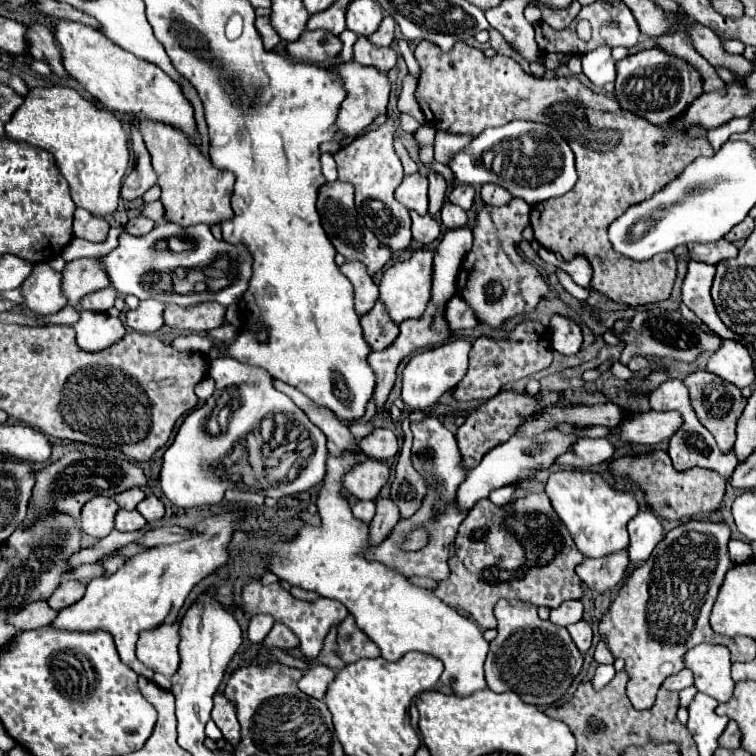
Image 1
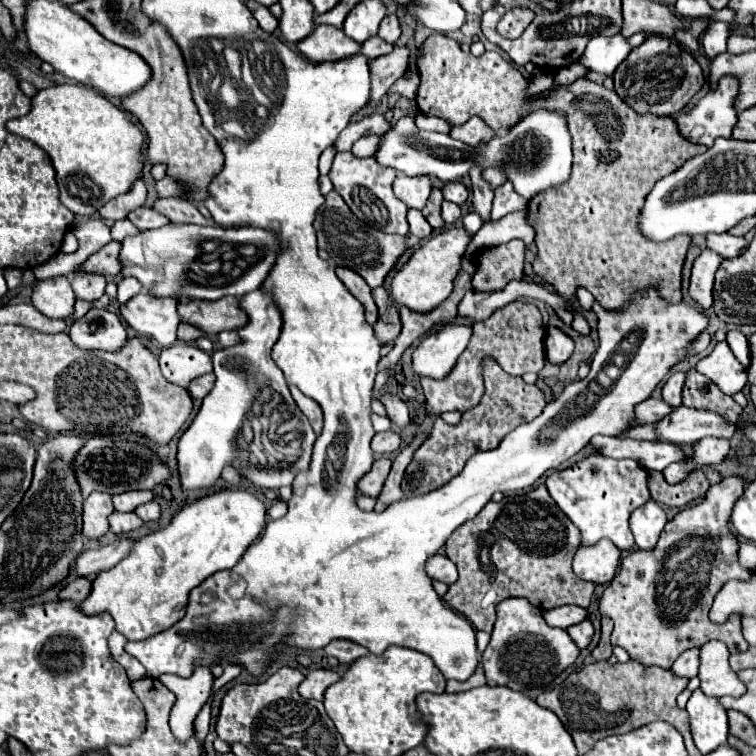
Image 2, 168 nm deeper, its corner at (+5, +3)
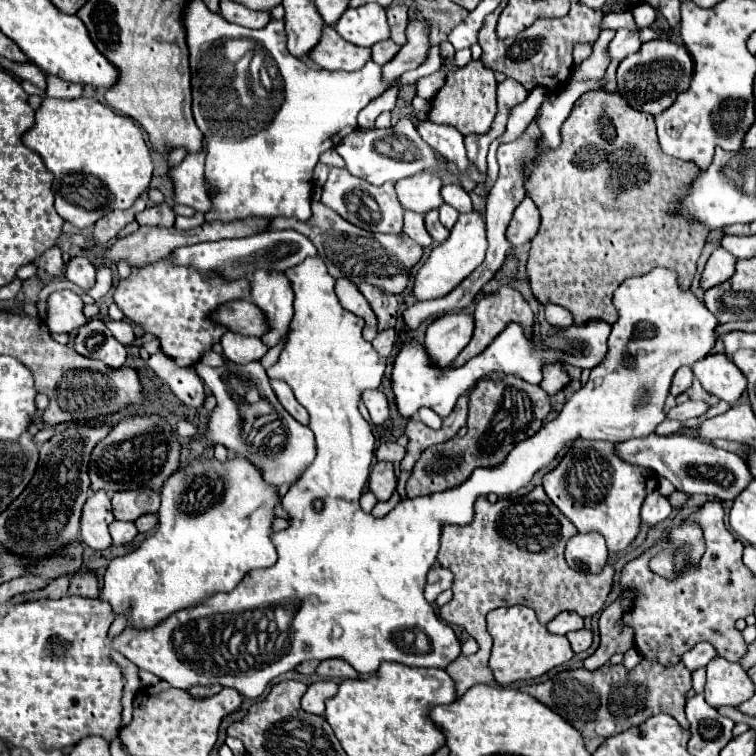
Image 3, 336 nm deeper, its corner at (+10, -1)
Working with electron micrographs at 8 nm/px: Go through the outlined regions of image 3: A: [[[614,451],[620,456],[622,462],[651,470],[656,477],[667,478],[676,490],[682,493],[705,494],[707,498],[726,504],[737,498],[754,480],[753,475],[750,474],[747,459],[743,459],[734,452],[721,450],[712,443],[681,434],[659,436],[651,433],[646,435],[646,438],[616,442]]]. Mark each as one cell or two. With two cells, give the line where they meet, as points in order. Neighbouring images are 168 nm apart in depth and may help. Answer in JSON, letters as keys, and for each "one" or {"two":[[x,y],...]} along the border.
{"A":"one"}

